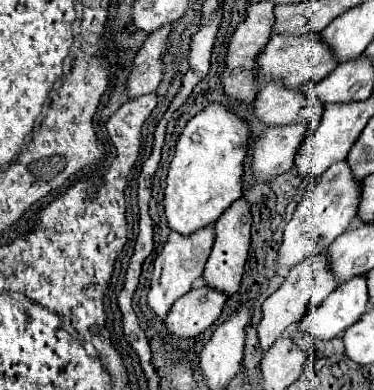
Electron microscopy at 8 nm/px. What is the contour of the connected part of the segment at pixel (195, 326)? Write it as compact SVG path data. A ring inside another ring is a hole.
M205 286L193 288L171 306L165 324L177 336L197 336L221 316L227 298L229 294L217 294L215 290L205 290Z

